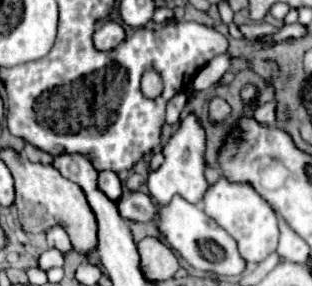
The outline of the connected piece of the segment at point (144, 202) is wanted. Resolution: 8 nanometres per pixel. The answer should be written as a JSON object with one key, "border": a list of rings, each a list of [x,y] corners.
{"border":[[[129,193],[123,195],[123,199],[117,203],[121,217],[131,219],[131,221],[141,221],[141,223],[149,223],[157,219],[157,207],[151,203],[149,195],[145,193]]]}

